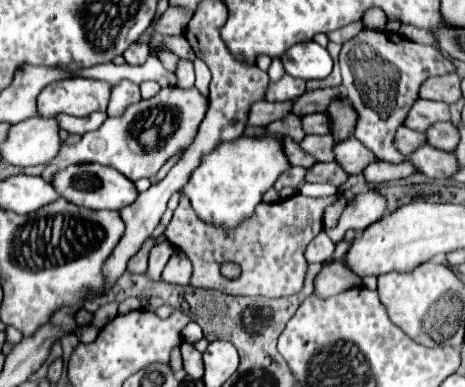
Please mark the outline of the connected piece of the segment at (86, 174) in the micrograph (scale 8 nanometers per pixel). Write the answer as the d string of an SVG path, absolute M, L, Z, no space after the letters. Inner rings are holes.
M101 164L67 166L65 170L59 170L57 174L53 174L51 186L65 200L69 200L69 202L73 202L77 206L85 206L89 210L121 210L121 208L133 204L135 198L139 196L135 184L129 178L125 178L115 168L101 166Z

